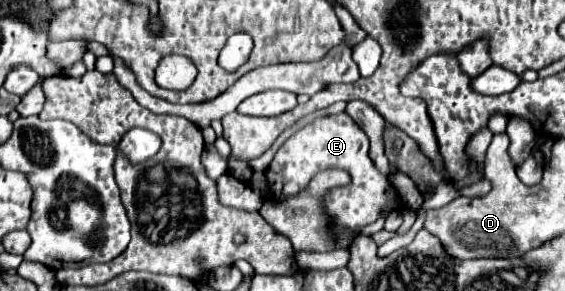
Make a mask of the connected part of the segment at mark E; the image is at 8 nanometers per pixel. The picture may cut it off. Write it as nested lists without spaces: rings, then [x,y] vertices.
[[[334,115],[334,117],[322,117],[314,123],[300,129],[296,135],[292,135],[276,153],[274,161],[266,169],[266,177],[270,183],[270,197],[276,201],[282,201],[290,195],[296,195],[302,191],[310,179],[326,169],[344,169],[350,173],[352,183],[340,189],[332,189],[324,201],[326,211],[334,219],[334,229],[360,229],[362,225],[372,223],[382,207],[386,205],[386,189],[390,187],[390,181],[386,175],[382,175],[372,159],[368,157],[368,137],[364,131],[346,115]]]

